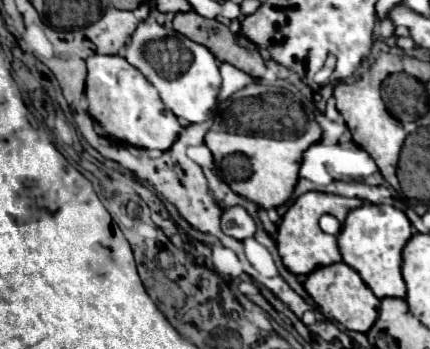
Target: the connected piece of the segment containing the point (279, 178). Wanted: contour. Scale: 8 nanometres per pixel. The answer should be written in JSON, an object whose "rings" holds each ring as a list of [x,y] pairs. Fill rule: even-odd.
{"rings":[[[315,119],[309,121],[307,131],[297,139],[269,139],[269,137],[253,137],[253,135],[237,135],[225,131],[209,131],[205,135],[205,145],[209,147],[215,165],[221,169],[223,157],[229,157],[229,179],[223,179],[237,195],[257,203],[261,209],[271,209],[283,205],[299,179],[301,155],[307,147],[317,143],[321,137],[321,129]],[[243,153],[243,155],[241,155]],[[247,177],[247,179],[245,179]],[[239,179],[239,181],[237,181]]]}

